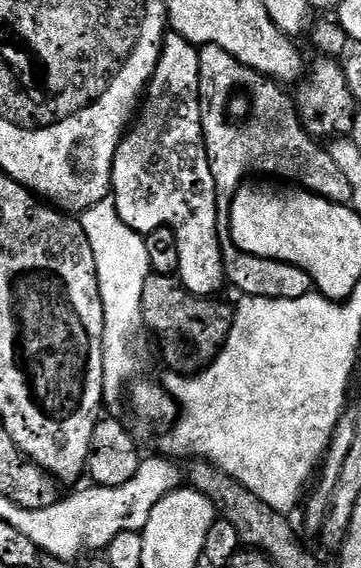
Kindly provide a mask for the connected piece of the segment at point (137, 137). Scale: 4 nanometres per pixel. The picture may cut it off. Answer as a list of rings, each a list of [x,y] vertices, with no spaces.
[[[172,31],[166,32],[165,40],[161,42],[161,54],[143,94],[139,112],[131,128],[117,144],[113,160],[111,196],[114,207],[119,211],[119,219],[123,219],[123,223],[127,223],[127,227],[131,227],[135,232],[144,235],[162,227],[175,231],[175,239],[179,239],[177,273],[187,291],[197,297],[213,297],[216,289],[221,284],[226,284],[225,260],[217,234],[215,179],[211,175],[211,163],[201,122],[199,49]]]

